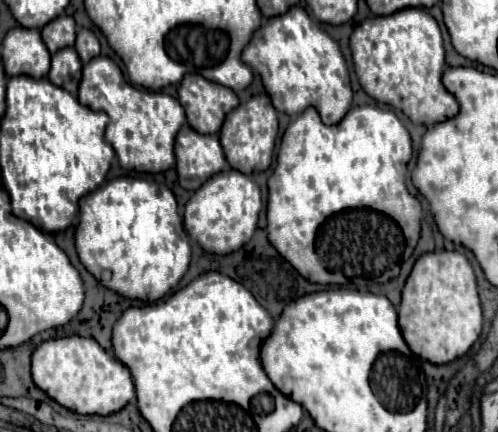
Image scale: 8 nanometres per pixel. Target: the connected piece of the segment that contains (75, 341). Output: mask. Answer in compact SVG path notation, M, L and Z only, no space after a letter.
M82 336L42 342L32 354L32 380L52 400L76 414L108 416L122 410L136 396L128 368L110 358L94 338Z

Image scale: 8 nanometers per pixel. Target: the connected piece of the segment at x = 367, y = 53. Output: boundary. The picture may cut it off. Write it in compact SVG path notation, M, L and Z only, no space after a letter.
M404 8L392 16L372 16L350 36L354 70L366 94L404 112L414 124L438 124L458 114L456 98L444 88L444 44L436 20L422 8Z

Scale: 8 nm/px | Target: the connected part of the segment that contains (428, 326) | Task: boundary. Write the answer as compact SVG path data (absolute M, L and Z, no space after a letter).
M430 252L416 260L402 290L398 326L410 350L432 364L448 364L464 356L482 332L482 306L476 276L460 252Z

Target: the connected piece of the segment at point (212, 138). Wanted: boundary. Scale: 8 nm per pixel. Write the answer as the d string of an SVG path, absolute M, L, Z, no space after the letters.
M184 124L176 136L178 182L186 190L198 190L210 176L226 166L226 156L216 134L200 134Z

